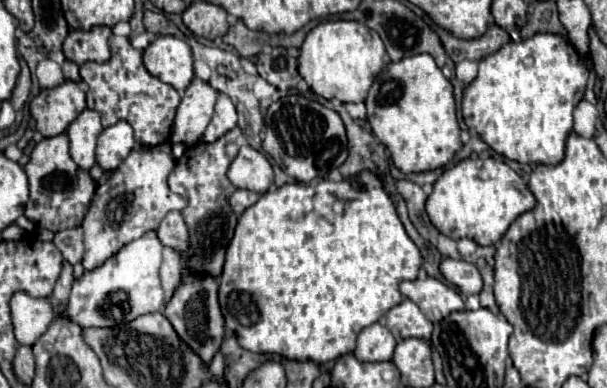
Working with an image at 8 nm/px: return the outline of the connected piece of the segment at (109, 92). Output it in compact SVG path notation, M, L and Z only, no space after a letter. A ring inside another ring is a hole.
M110 36L110 60L108 62L86 62L80 66L80 76L88 84L86 102L90 110L100 112L102 126L112 126L118 120L126 120L134 128L134 138L140 146L156 146L170 138L180 94L172 86L160 82L142 64L142 52L132 48L128 38Z

